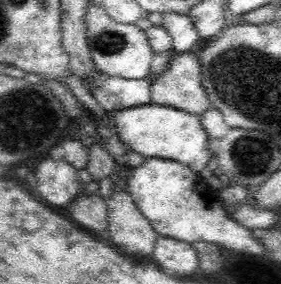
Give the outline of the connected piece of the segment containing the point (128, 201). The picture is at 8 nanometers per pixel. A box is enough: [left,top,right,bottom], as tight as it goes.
[106,190,157,255]

